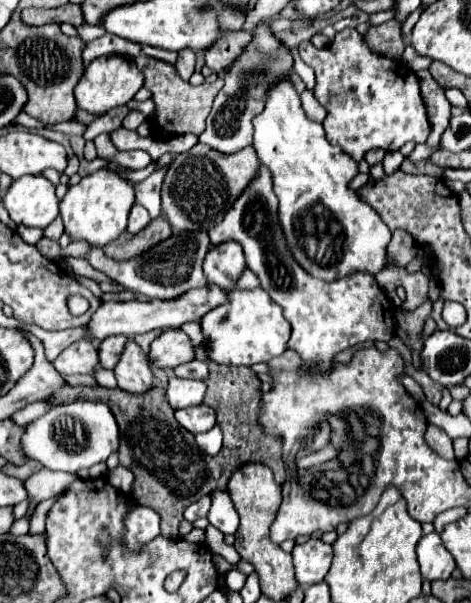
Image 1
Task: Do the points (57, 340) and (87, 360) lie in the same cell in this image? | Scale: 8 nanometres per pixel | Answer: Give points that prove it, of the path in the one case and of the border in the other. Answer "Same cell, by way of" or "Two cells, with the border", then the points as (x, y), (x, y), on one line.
Two cells, with the border (53, 362), (59, 356), (59, 353), (67, 349), (69, 345), (75, 344), (77, 341), (88, 338)

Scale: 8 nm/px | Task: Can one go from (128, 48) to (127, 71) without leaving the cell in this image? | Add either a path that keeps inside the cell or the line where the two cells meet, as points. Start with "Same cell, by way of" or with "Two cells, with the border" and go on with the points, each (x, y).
Two cells, with the border (86, 66), (89, 63), (91, 63), (91, 61), (94, 61), (99, 57), (107, 55), (122, 55), (125, 57), (133, 58)

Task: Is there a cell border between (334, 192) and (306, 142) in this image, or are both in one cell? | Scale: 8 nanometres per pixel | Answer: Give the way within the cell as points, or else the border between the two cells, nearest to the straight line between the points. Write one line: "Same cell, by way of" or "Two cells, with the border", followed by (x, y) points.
Same cell, by way of (315, 169)

